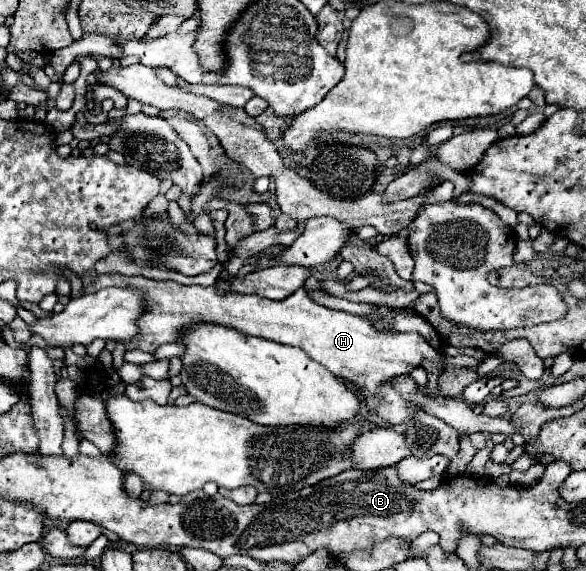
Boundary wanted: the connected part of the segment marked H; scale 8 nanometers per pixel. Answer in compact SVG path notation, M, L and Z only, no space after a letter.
M98 274L96 280L90 286L82 288L82 294L96 292L106 286L132 286L138 290L144 290L144 296L148 298L148 310L144 310L144 316L140 316L140 334L129 342L117 341L116 348L112 352L113 368L117 371L124 363L123 355L128 350L144 350L144 352L156 352L158 346L166 342L178 342L182 332L194 324L220 324L228 328L236 328L242 334L248 336L260 336L278 344L298 346L310 358L320 362L324 368L328 368L332 374L336 374L342 380L352 380L358 386L362 386L372 402L372 396L376 388L400 374L410 374L414 368L424 366L428 360L430 364L436 364L440 370L446 366L462 366L462 368L478 368L480 362L472 356L456 356L450 358L444 352L432 348L422 334L418 332L388 332L388 330L376 330L368 318L354 316L342 310L332 310L322 304L316 304L306 288L296 290L296 294L274 302L260 296L244 296L244 294L226 294L220 296L214 286L182 286L172 280L148 280L144 276L122 276L122 274Z

